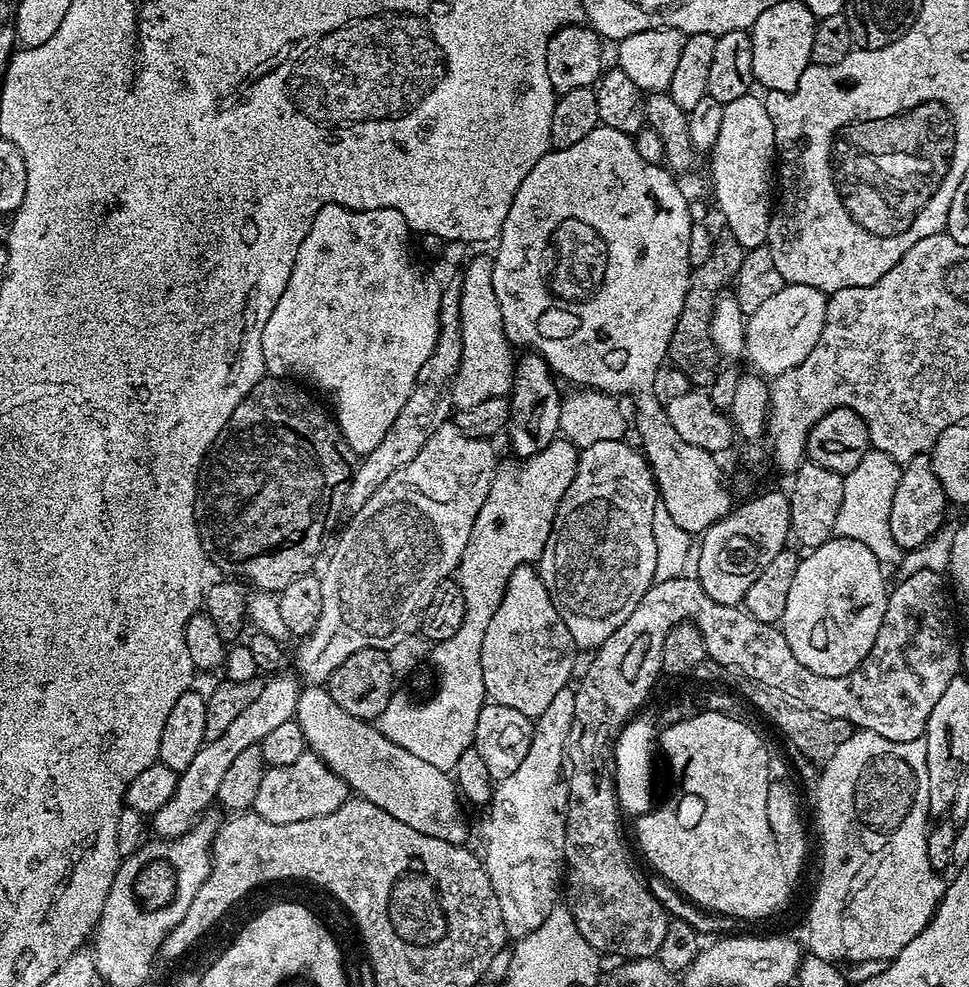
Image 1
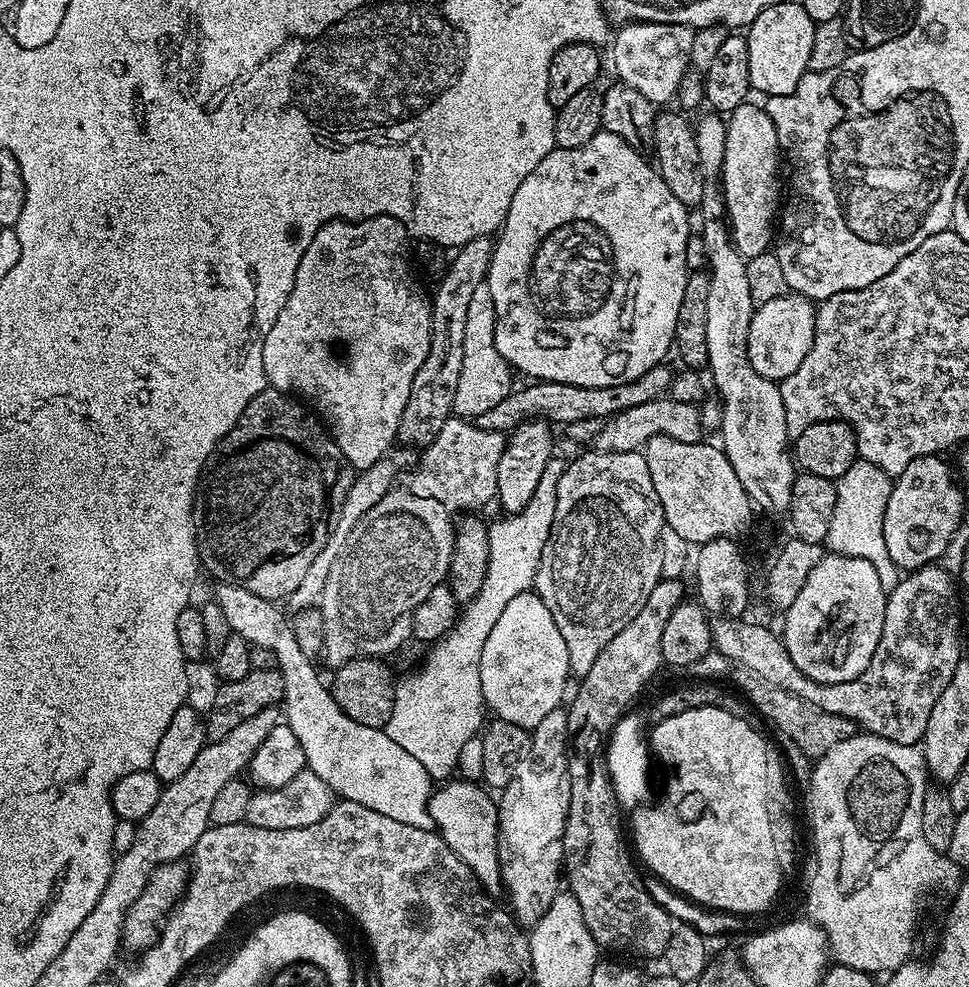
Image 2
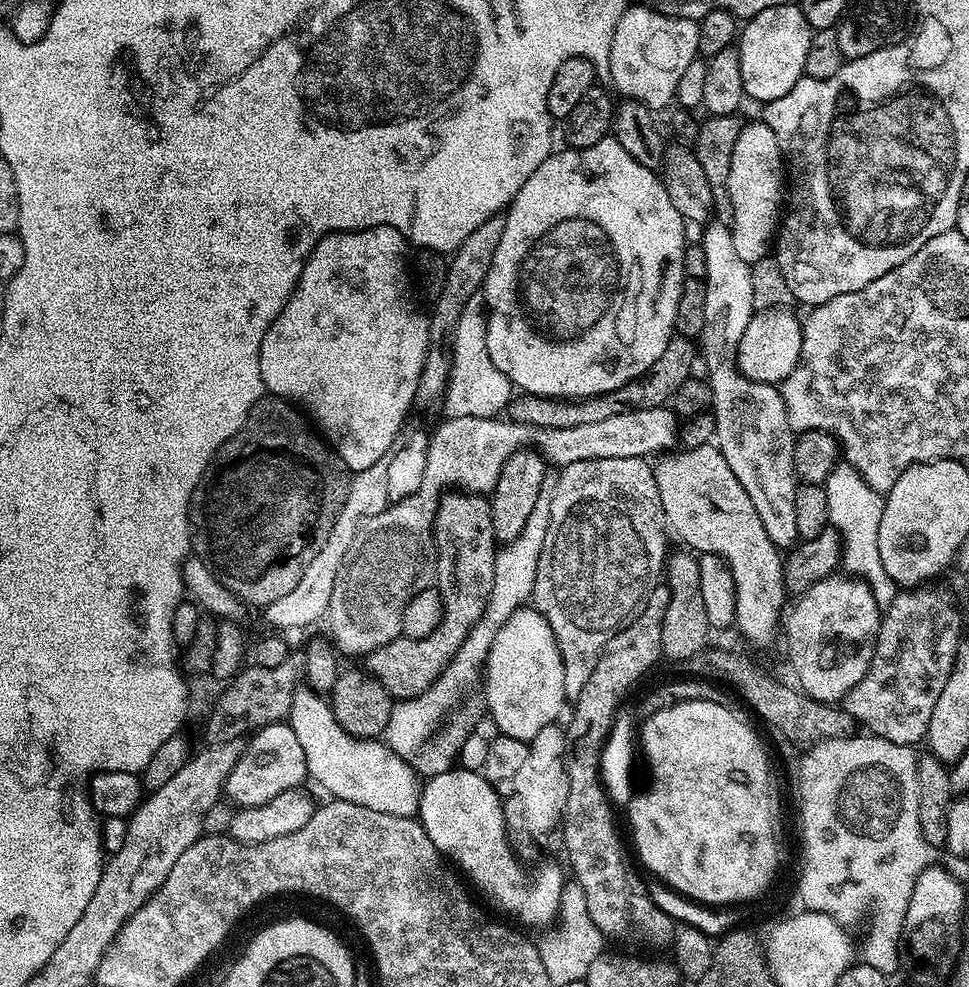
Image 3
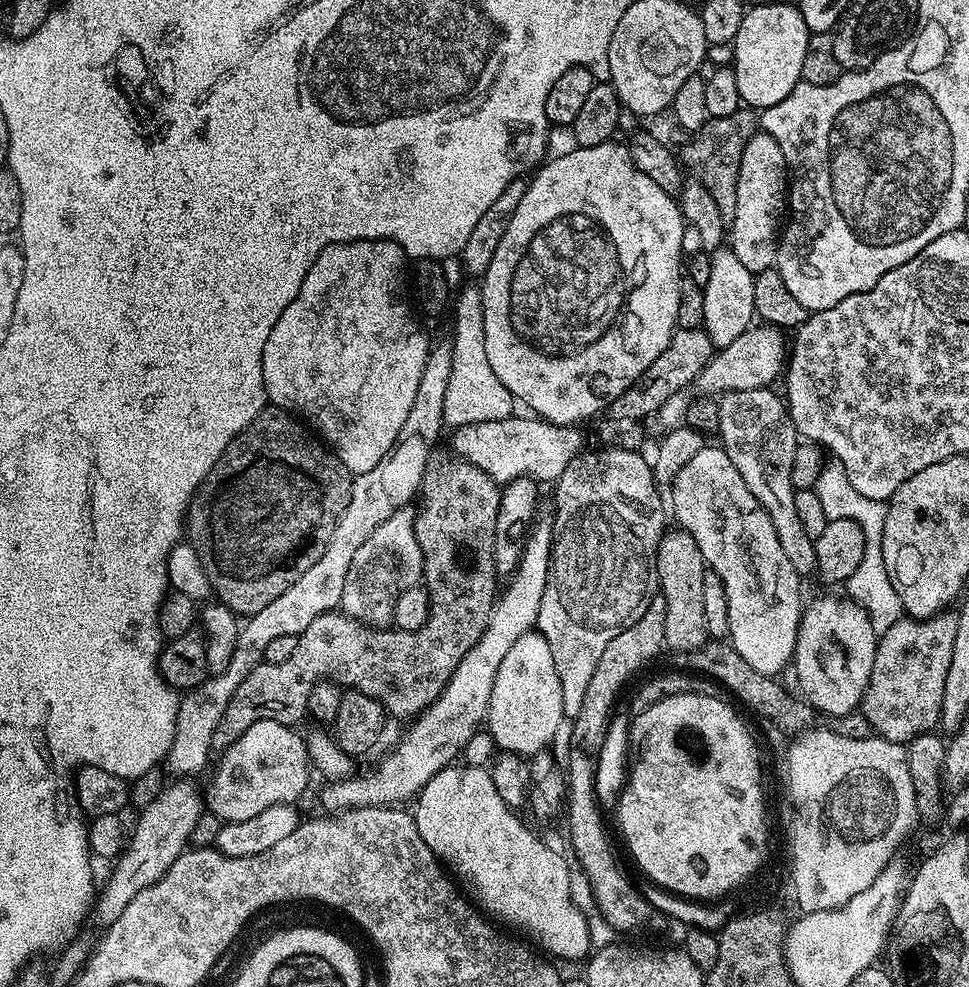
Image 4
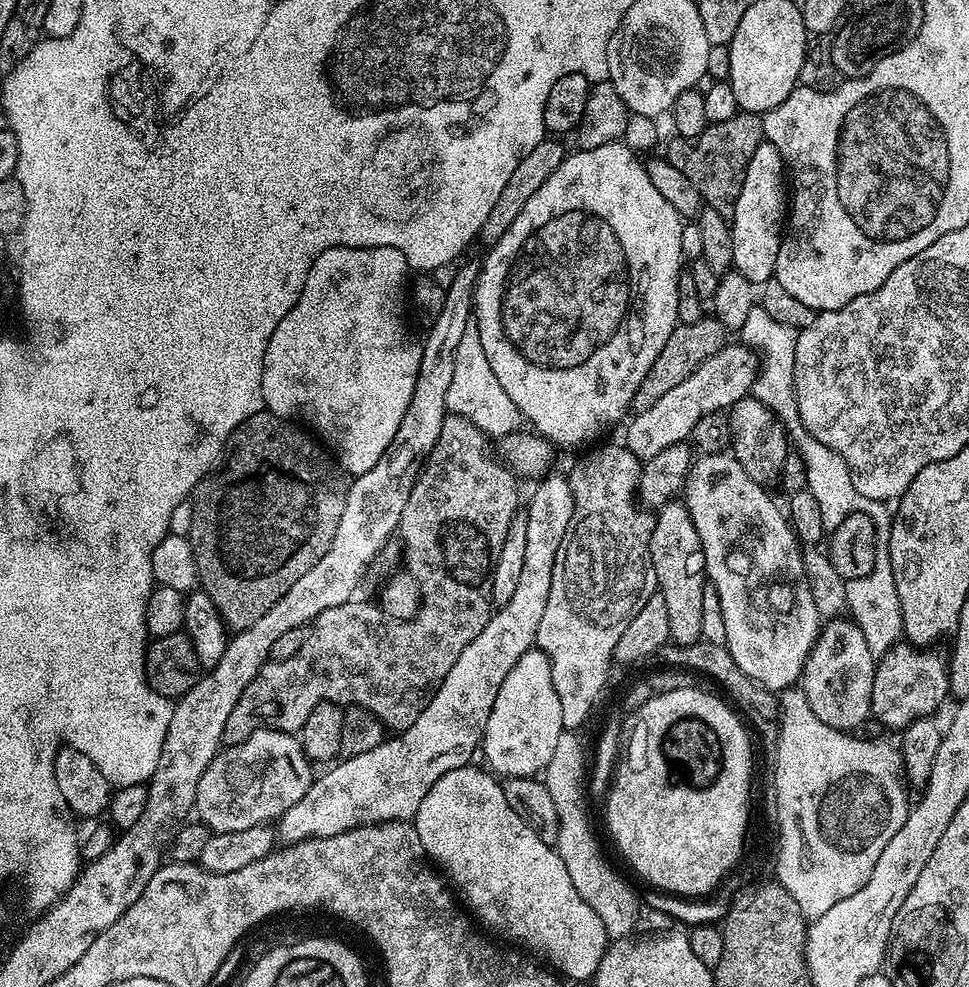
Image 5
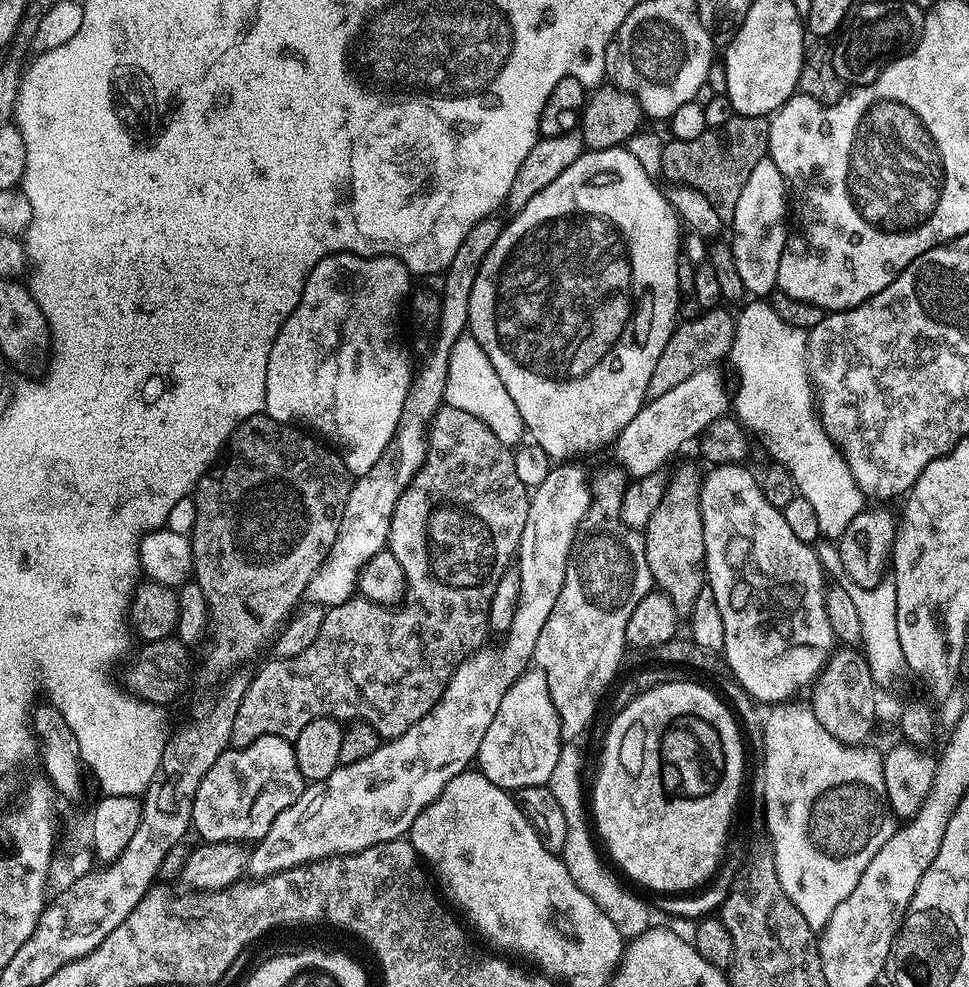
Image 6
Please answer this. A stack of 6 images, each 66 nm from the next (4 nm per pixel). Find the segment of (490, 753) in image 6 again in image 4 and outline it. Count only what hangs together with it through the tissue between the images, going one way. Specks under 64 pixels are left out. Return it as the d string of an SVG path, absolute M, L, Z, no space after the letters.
M539 630L522 634L522 638L510 646L506 658L502 658L502 666L498 666L498 678L494 678L494 690L490 694L486 731L501 753L533 758L551 745L558 726L565 720L562 682L558 682L550 646L546 646L546 638Z

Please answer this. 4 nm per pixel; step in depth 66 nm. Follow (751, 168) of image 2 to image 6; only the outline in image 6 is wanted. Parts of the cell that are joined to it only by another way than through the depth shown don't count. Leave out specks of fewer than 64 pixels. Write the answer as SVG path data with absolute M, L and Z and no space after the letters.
M763 159L750 170L746 186L742 186L742 195L730 221L732 240L730 247L734 266L742 277L745 293L752 298L768 298L777 291L778 262L782 262L782 250L786 246L790 216L790 193L782 170L774 166L770 159Z

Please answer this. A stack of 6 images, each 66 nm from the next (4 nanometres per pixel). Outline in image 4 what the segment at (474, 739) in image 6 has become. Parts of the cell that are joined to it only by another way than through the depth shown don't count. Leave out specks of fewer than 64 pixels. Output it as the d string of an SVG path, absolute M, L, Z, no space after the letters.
M541 515L535 521L531 532L528 533L520 565L508 582L511 582L508 590L505 594L503 591L503 594L493 604L492 616L488 619L488 625L482 638L468 651L466 658L462 658L462 662L454 670L450 682L442 690L440 697L427 710L420 713L418 719L413 723L417 724L405 734L404 741L393 752L386 753L369 772L364 772L361 776L353 774L325 783L324 793L321 794L320 800L328 807L325 809L329 813L344 812L347 808L383 808L403 805L405 803L403 800L411 801L426 786L426 782L434 778L434 774L449 767L455 761L452 759L455 756L457 759L463 753L471 736L485 723L490 706L490 694L494 690L494 678L498 678L498 666L502 666L502 658L506 658L510 646L514 646L514 642L518 642L522 634L536 628L536 619L542 606L542 594L546 590L548 563L552 561L552 522L551 515L544 517Z

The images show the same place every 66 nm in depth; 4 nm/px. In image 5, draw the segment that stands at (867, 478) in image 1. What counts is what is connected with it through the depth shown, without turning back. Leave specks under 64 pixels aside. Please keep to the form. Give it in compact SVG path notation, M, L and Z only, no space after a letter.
M807 434L795 437L794 448L806 466L808 479L807 491L814 494L818 506L822 506L822 522L829 529L836 528L850 514L861 512L870 517L876 527L876 551L880 553L874 558L874 570L866 574L866 578L849 580L846 584L848 599L847 615L862 630L862 638L866 638L866 646L870 646L873 656L884 656L896 644L901 643L904 636L902 622L902 606L898 598L898 586L894 586L894 570L890 558L884 554L888 551L888 540L892 536L893 513L888 512L889 505L879 500L871 500L858 490L854 490L854 482L850 478L850 470L844 459L834 450L830 450L822 442Z

